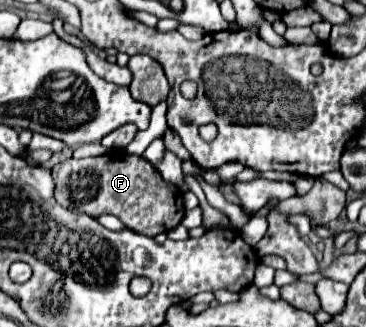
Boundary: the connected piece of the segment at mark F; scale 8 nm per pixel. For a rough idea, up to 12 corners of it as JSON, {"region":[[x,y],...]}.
{"region":[[104,154],[52,168],[60,206],[114,214],[144,236],[184,218],[148,160]]}

